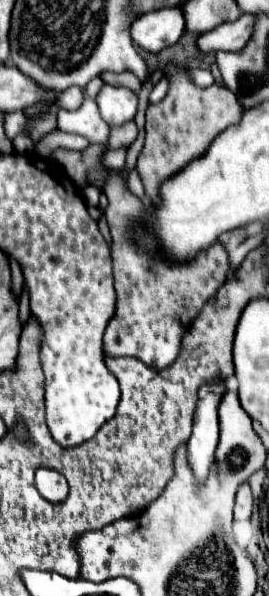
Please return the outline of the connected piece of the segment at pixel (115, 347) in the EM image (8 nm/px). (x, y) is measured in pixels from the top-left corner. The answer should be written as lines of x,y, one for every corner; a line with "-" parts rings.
102,173
90,175
90,183
104,189
110,207
106,219
112,233
112,263
114,263
114,289
116,289
116,311
104,333
104,351
112,357
130,355
144,361
152,369
166,369
174,363
182,349
182,337
194,317
200,313
204,303
216,295
218,287
226,281
230,271
228,251
224,247
210,247
206,255
194,259
188,265
166,265
148,267
142,249
130,237
128,227
148,213
146,203
138,197
110,197
110,183
104,181

